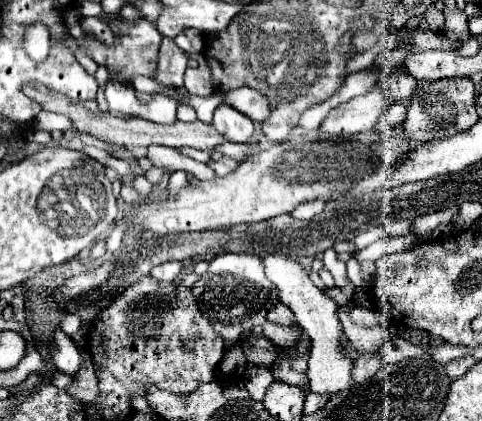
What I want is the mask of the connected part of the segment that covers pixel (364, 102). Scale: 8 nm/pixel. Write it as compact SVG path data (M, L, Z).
M375 84L367 94L355 96L349 102L333 108L321 122L319 130L335 138L347 138L359 132L367 132L377 124L379 116L385 110L385 94L381 92L379 84Z

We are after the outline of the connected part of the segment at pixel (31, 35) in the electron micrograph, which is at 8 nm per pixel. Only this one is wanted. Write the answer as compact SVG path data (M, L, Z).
M31 24L23 32L23 50L27 52L29 58L35 62L43 62L49 54L49 44L51 44L51 32L43 24Z

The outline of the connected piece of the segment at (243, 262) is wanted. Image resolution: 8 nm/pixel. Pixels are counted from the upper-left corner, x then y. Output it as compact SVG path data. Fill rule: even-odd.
M219 254L211 260L209 270L193 286L193 296L203 316L211 322L213 330L223 338L225 350L235 346L243 334L253 326L265 324L267 312L279 302L273 284L263 272L263 262L255 254Z

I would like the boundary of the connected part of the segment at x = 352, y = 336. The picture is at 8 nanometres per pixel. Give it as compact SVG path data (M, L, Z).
M339 307L339 320L343 324L345 336L349 338L351 346L357 352L367 352L367 354L377 354L387 342L389 342L389 334L385 330L383 324L375 324L371 328L363 328L353 324L349 318L348 309Z

